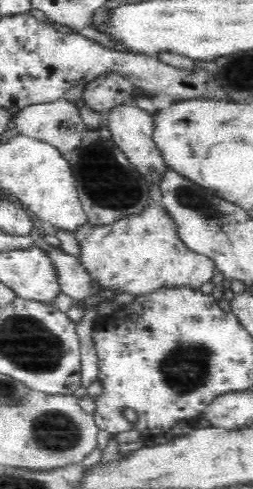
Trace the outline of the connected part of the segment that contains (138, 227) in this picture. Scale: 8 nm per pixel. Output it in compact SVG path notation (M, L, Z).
M150 202L137 215L105 225L87 223L77 229L74 236L82 249L81 263L103 289L112 288L135 296L169 286L199 288L215 275L214 259L184 244L175 218L161 203Z

